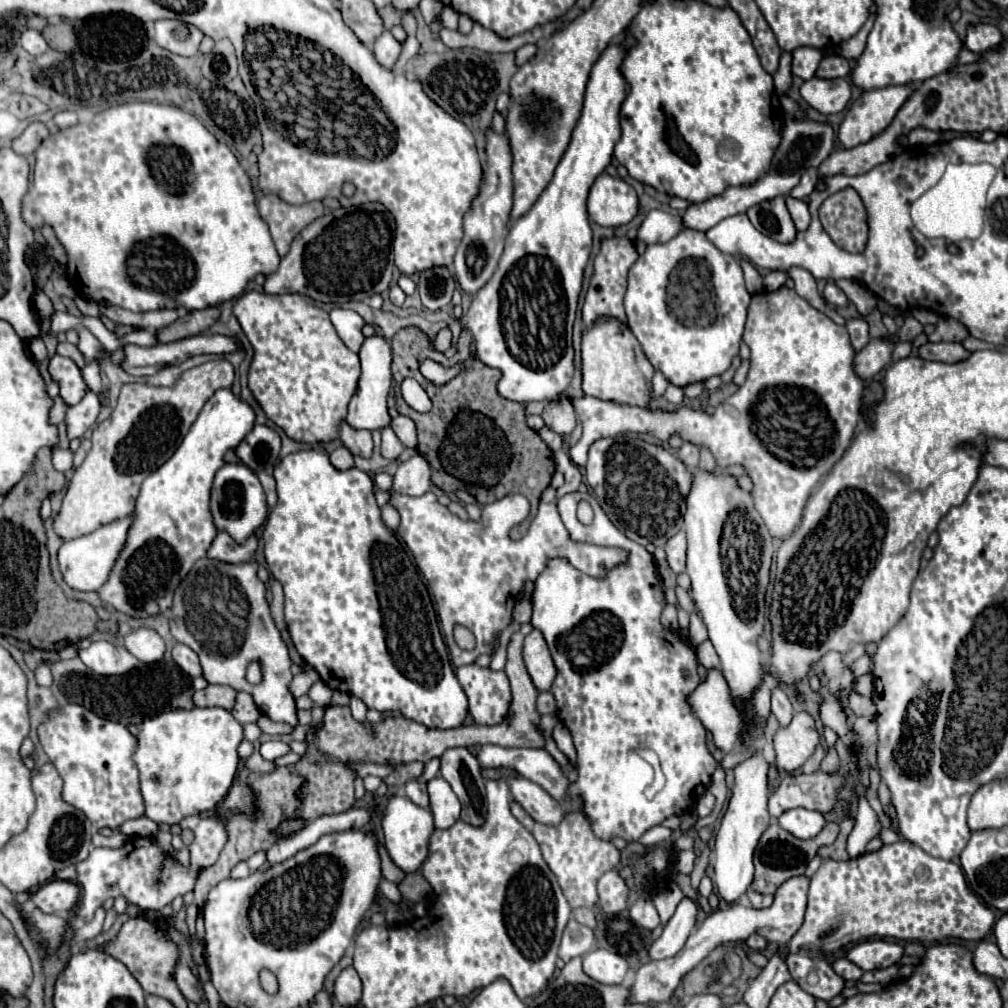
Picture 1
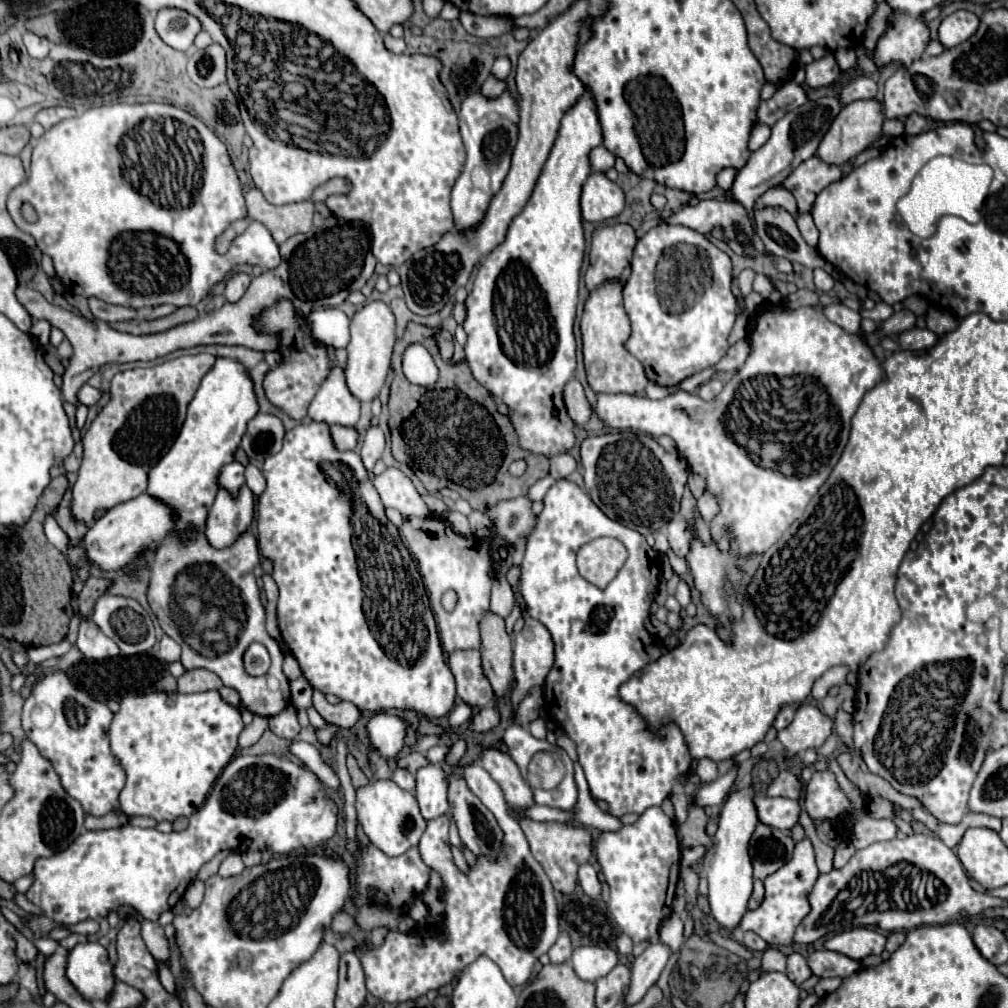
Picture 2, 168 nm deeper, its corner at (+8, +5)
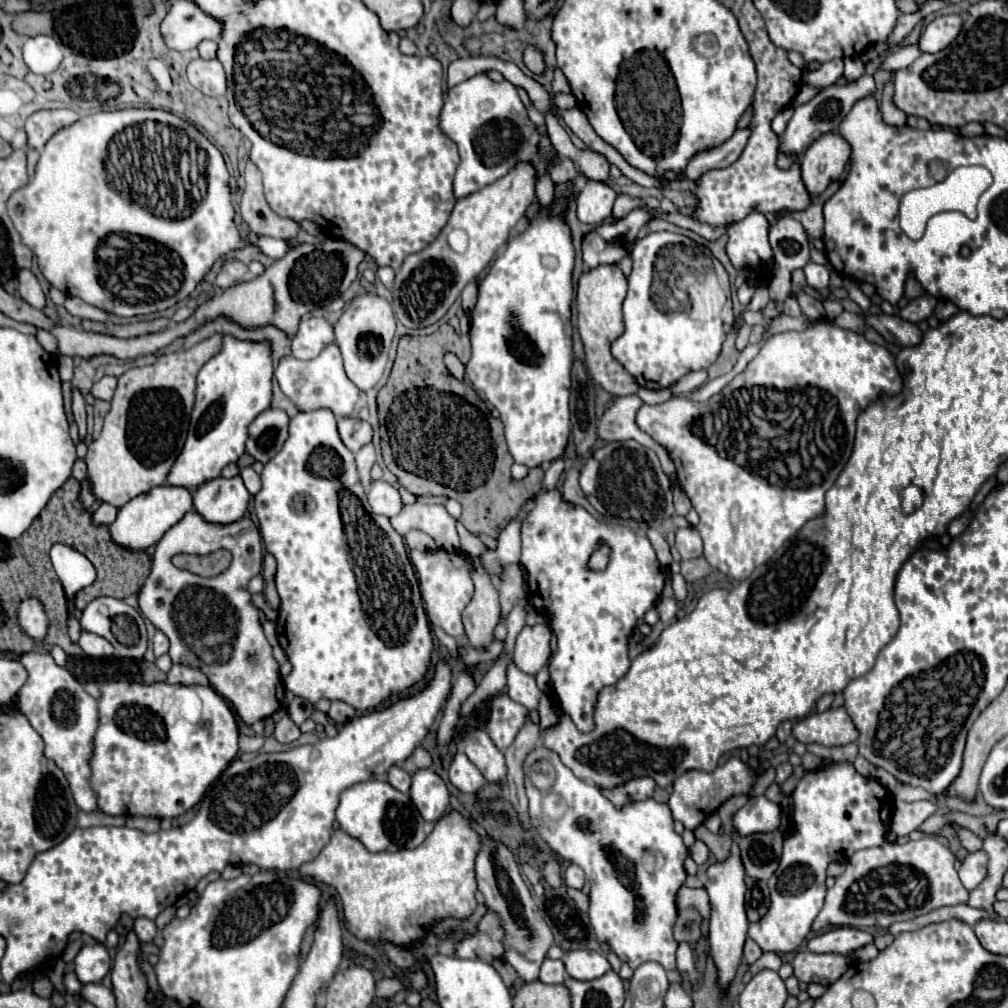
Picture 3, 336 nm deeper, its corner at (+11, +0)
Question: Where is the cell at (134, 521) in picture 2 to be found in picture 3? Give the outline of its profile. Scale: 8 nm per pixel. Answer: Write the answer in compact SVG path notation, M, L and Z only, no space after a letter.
M160 484L154 486L152 490L138 494L132 498L128 504L124 504L118 512L118 518L110 524L110 534L112 540L120 546L132 548L132 550L146 550L152 544L156 544L168 528L172 528L176 522L184 518L188 510L192 510L192 492L184 486L170 486L170 484Z

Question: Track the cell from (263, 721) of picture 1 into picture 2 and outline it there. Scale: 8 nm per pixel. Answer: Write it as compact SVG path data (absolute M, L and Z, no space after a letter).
M289 705L287 709L283 709L283 713L279 715L273 715L269 719L269 729L277 735L277 737L283 737L283 739L295 739L301 725L297 721L297 711Z

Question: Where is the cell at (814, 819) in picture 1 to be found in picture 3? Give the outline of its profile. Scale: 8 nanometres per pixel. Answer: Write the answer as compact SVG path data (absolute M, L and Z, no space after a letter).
M750 796L748 802L734 816L734 830L738 836L776 830L780 824L780 806L766 796Z

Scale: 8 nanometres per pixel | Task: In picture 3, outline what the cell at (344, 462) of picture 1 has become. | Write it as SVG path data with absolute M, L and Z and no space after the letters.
M340 418L338 432L340 432L342 442L352 452L358 452L362 446L370 444L370 440L372 440L372 426L360 418Z

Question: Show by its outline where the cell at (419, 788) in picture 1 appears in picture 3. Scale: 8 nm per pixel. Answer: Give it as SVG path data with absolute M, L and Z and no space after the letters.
M392 766L392 768L388 770L388 782L390 782L392 786L396 786L396 790L400 790L400 792L404 792L404 794L410 790L410 774L408 774L406 770L398 768L398 766Z

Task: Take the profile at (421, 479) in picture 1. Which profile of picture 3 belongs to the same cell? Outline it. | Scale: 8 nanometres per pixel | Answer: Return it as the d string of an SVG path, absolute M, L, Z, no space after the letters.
M376 480L368 492L368 504L374 514L382 514L392 518L402 510L402 500L396 488L392 488L388 482Z

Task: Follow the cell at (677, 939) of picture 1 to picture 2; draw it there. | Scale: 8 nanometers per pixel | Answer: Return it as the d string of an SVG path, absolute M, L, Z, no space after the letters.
M653 943L635 959L631 967L633 975L631 975L631 989L627 995L627 1005L633 1005L643 999L645 991L659 979L669 955L671 955L669 945Z

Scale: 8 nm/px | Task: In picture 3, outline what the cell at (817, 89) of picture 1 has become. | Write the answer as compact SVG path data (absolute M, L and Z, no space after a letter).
M834 58L830 62L824 62L818 70L812 70L812 72L804 74L804 82L810 84L810 86L816 86L816 88L826 88L826 86L840 80L842 70L844 70L842 58Z

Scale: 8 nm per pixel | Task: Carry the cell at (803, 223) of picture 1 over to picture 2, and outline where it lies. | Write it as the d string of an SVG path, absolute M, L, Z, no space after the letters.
M797 213L795 221L797 221L797 227L799 227L803 239L805 239L811 247L815 247L815 245L817 245L817 237L819 237L819 233L817 233L817 227L815 227L811 215L809 215L809 213Z

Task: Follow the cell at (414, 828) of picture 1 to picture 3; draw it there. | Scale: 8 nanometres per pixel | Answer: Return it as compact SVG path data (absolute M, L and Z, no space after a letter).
M368 780L346 788L340 794L336 820L346 834L360 840L366 846L366 850L372 850L372 852L384 852L384 850L396 852L402 848L416 848L424 842L424 838L434 828L434 824L426 822L420 816L420 812L416 810L408 794L380 780Z

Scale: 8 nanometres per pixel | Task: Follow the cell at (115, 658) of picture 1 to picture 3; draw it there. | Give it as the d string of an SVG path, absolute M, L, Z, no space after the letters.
M82 632L78 644L88 656L94 656L94 658L104 658L104 656L114 654L114 646L106 638L92 634L92 632Z

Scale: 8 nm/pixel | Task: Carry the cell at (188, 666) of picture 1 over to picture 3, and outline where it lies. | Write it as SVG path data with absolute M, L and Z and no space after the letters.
M156 630L154 638L152 638L152 644L154 644L154 654L156 654L156 658L168 652L168 636L166 636L164 632Z

